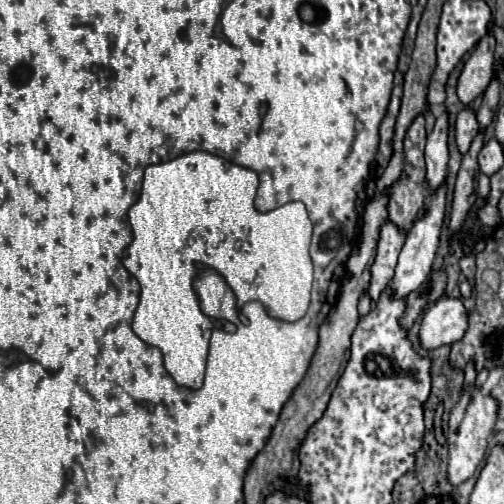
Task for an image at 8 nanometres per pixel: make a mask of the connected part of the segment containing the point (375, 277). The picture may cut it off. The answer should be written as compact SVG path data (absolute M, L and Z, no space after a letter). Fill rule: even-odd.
M386 222L380 228L380 236L378 236L378 246L376 246L376 258L374 264L370 266L370 298L378 300L380 292L386 288L386 284L392 278L392 272L396 268L396 258L402 250L402 242L404 242L404 234L392 224Z

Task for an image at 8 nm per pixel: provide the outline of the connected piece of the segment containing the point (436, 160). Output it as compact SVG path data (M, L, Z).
M448 112L436 118L436 126L426 142L426 168L428 168L428 186L436 190L446 176L448 166Z

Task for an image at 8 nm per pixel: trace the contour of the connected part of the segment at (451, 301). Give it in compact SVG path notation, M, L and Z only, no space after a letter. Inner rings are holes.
M440 298L424 316L420 326L422 346L432 350L458 342L468 328L468 312L460 298Z

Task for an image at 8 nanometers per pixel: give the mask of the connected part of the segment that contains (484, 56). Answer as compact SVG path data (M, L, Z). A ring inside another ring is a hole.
M488 32L464 64L464 70L458 78L458 98L462 104L470 104L474 98L484 94L488 82L492 80L492 64L494 64L494 38Z

